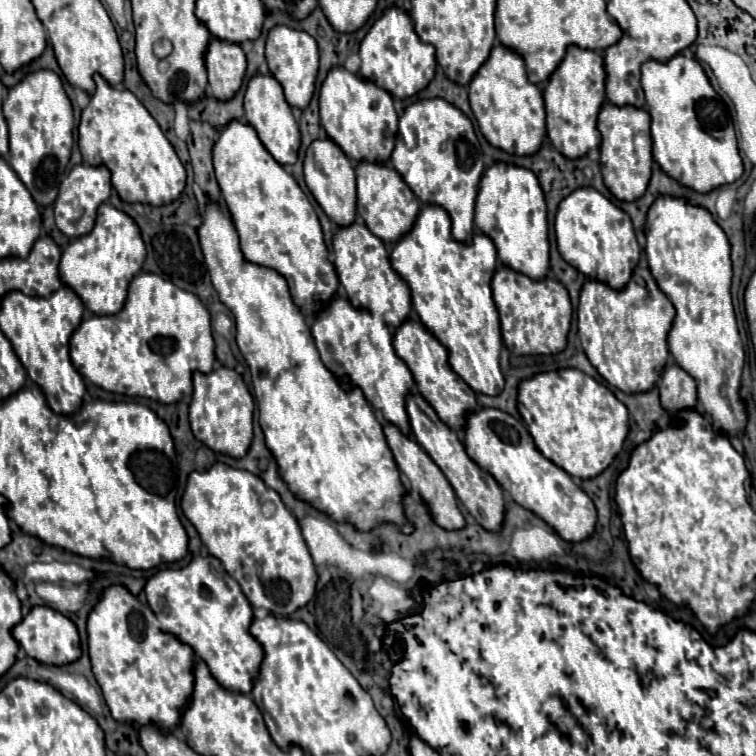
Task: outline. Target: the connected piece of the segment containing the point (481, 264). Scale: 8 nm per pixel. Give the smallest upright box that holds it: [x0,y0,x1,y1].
[390,206,504,394]

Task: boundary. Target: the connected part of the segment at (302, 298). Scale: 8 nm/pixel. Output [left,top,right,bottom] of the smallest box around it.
[214,122,338,316]

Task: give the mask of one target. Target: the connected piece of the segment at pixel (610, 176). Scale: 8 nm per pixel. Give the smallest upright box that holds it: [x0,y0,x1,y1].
[598,104,652,200]

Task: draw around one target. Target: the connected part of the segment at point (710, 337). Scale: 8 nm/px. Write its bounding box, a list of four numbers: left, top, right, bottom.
[646,196,748,436]

